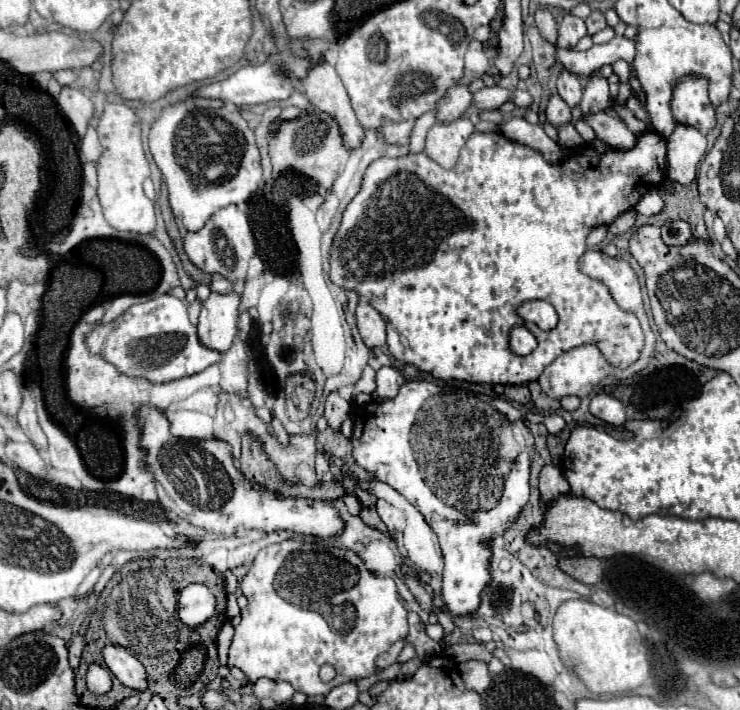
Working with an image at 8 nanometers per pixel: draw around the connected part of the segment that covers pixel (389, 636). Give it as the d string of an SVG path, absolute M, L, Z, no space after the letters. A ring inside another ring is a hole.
M285 540L281 544L271 544L263 548L249 572L241 582L241 590L247 596L247 610L241 612L241 622L235 628L233 642L229 648L227 664L241 668L251 682L259 678L285 680L297 692L329 694L335 686L345 682L357 682L375 674L379 668L375 664L377 656L387 652L391 644L407 636L407 610L397 594L393 578L377 576L369 572L361 558L353 554L353 560L345 558L345 550L315 550L311 544L297 544L295 540ZM331 664L335 668L335 678L331 682L319 680L319 668Z

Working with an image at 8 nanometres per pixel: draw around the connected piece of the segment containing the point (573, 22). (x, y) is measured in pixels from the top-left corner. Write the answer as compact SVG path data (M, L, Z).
M565 14L559 22L559 38L557 46L559 48L573 48L583 36L587 34L585 22L573 14Z

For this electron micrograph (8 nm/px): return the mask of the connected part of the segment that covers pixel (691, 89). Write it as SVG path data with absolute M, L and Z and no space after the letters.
M685 76L677 82L673 94L673 116L681 124L695 126L701 134L707 134L715 126L715 110L707 96L707 80Z

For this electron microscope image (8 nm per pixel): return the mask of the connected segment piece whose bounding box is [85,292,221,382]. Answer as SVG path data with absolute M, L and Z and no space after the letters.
M169 292L150 296L147 302L131 306L115 322L101 322L85 336L85 344L93 356L105 358L125 376L139 376L151 382L179 380L203 372L207 366L221 360L219 352L201 346L197 330L189 322L185 302Z

